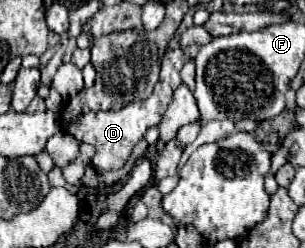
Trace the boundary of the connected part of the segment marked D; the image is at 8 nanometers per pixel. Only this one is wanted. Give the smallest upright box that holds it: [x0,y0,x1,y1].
[65,50,186,170]

